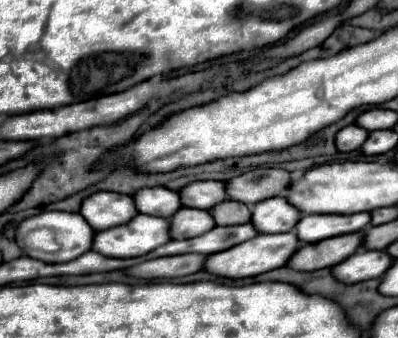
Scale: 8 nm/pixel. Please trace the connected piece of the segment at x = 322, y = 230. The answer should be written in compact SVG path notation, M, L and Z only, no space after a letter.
M368 213L354 215L302 215L296 223L296 235L302 243L318 243L334 235L364 231L370 225Z

